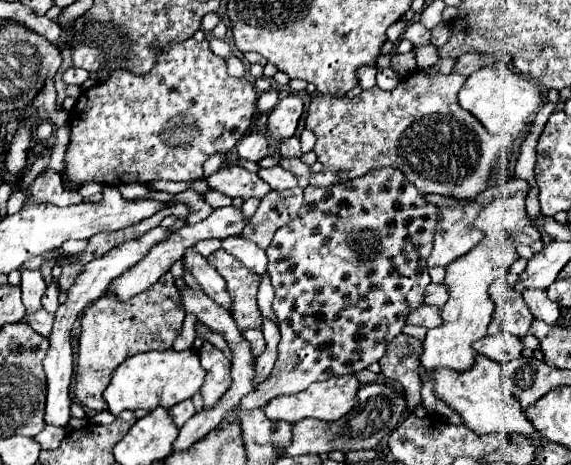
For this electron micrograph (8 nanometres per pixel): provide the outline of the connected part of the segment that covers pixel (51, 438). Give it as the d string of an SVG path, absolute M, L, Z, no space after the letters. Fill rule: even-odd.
M47 425L37 437L35 441L41 445L41 449L57 449L59 443L63 441L63 437L67 435L65 427L57 427L57 425Z

